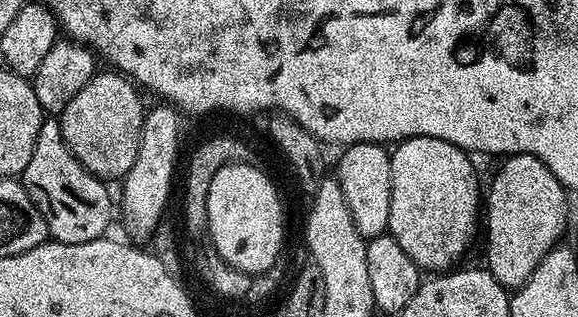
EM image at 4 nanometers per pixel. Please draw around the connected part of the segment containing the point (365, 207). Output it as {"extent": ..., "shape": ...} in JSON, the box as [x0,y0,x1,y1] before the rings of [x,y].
{"extent":[336,144,392,238],"shape":[[[352,144],[338,160],[336,179],[340,190],[344,190],[344,202],[348,202],[348,210],[354,219],[358,233],[364,238],[381,236],[388,229],[388,210],[392,206],[392,166],[390,152],[381,144]]]}

